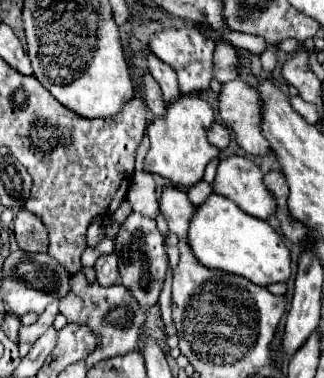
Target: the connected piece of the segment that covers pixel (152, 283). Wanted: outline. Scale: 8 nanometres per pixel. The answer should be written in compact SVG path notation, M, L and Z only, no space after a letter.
M132 212L120 226L116 234L116 248L114 254L118 256L118 268L122 276L122 284L130 290L130 294L136 298L136 302L142 308L150 308L158 302L158 294L162 290L162 282L168 268L168 256L164 250L162 234L156 228L156 222Z

